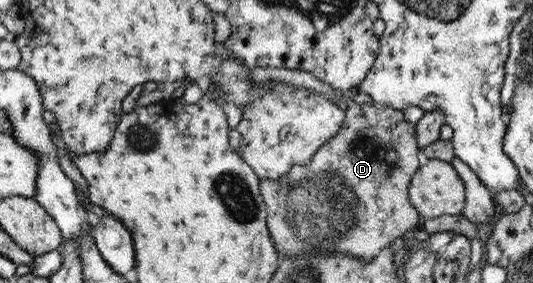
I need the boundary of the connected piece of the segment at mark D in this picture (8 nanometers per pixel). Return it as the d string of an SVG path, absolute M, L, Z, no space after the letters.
M374 102L346 108L340 130L315 150L306 166L292 166L288 174L276 180L259 179L259 193L265 204L265 223L277 254L298 254L304 244L310 246L310 251L316 251L316 248L320 253L333 250L370 260L404 232L418 227L420 216L412 208L407 195L411 178L422 164L418 152L414 127L404 121L402 111Z

